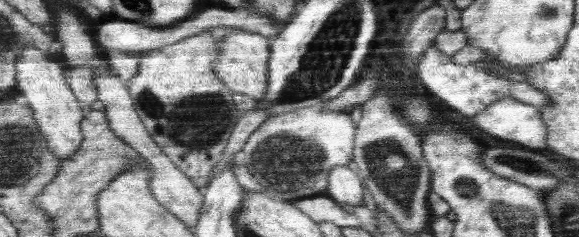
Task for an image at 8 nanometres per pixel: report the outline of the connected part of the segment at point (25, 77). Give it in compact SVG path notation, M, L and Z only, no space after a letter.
M36 47L26 48L20 58L16 60L17 84L16 90L22 94L22 99L33 109L33 117L36 119L42 135L45 136L49 150L61 162L68 158L74 158L74 154L81 149L85 140L84 132L81 130L82 110L70 92L66 78L62 76L62 68L58 62L52 60L46 51L38 50Z

